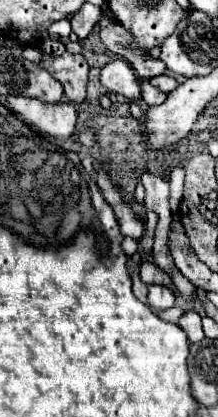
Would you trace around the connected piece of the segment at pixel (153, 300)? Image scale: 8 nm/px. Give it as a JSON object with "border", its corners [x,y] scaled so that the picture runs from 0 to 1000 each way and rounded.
{"border":[[[697,681],[697,686],[679,686],[679,729],[706,743],[771,743],[798,734],[798,705],[761,686]]]}

